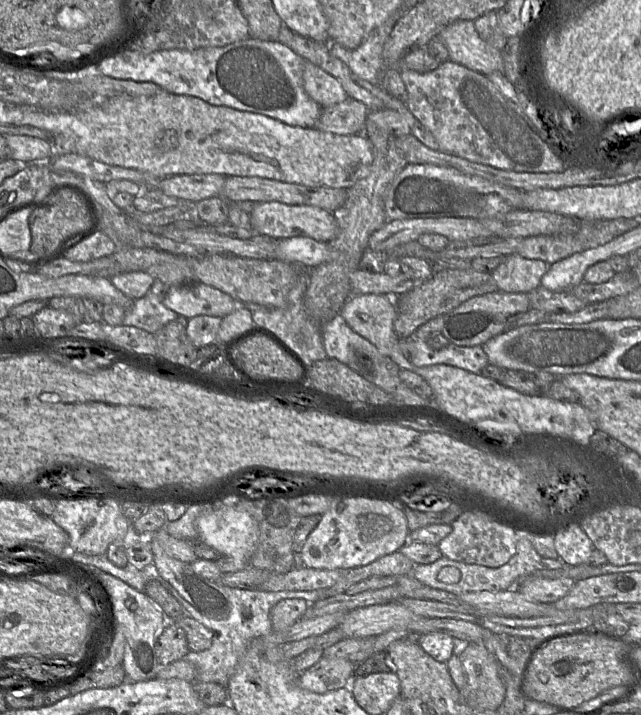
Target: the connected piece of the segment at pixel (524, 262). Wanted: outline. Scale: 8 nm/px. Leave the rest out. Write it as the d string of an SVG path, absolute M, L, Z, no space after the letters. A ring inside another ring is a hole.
M511 254L504 257L491 275L499 291L528 294L540 285L548 267L541 260L531 260Z

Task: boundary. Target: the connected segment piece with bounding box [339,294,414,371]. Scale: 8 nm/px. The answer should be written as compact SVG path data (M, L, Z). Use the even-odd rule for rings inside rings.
M354 294L343 305L339 315L357 335L380 348L382 354L390 357L401 369L412 371L414 366L403 355L399 347L399 338L394 331L394 321L396 319L395 298L397 297Z

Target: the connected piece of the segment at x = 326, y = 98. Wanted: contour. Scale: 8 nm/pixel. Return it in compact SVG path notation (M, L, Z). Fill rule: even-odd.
M309 61L304 65L303 86L310 98L322 107L342 103L349 98L336 78Z

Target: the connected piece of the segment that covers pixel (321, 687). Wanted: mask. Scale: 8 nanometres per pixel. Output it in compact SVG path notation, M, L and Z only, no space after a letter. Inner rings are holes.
M345 656L321 657L315 665L300 672L299 685L319 694L349 687L358 665Z

